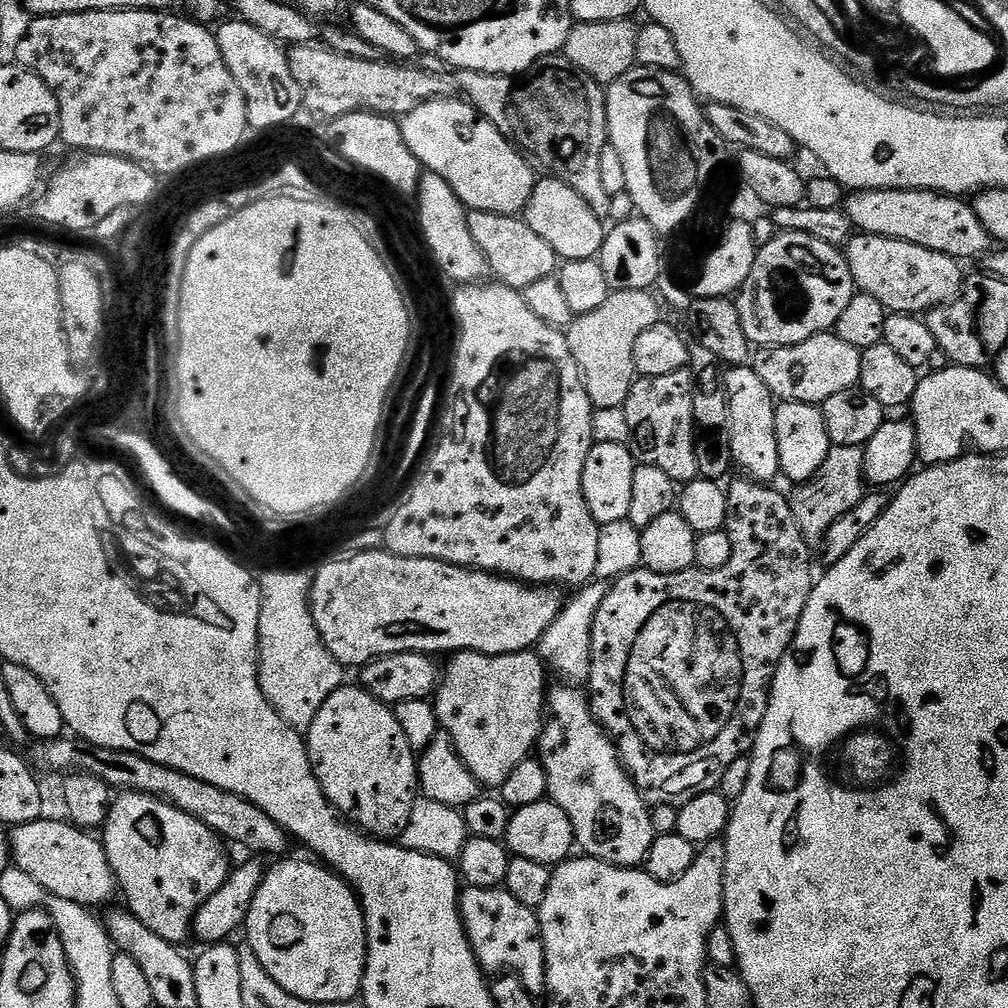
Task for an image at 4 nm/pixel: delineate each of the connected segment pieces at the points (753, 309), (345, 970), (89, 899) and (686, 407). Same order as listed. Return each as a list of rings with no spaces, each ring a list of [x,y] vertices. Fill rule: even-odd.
[[[780,232],[774,242],[758,249],[754,270],[750,270],[750,278],[746,278],[734,303],[749,345],[767,350],[794,346],[806,342],[806,338],[832,332],[857,291],[841,249],[810,234]]]
[[[281,859],[279,862],[281,864],[276,864],[267,869],[264,873],[264,877],[262,878],[262,882],[258,886],[258,894],[254,894],[254,902],[250,906],[250,914],[246,918],[246,922],[244,923],[244,927],[242,929],[243,935],[248,935],[248,940],[246,940],[247,947],[251,948],[252,952],[258,958],[258,962],[262,962],[262,966],[266,970],[266,974],[270,974],[270,978],[274,978],[274,982],[278,982],[278,986],[282,986],[282,990],[286,990],[286,994],[294,994],[294,998],[302,998],[306,1002],[318,1002],[321,1006],[328,1006],[328,1004],[332,1004],[332,1006],[339,1006],[342,1002],[346,1002],[347,1000],[356,1000],[357,997],[361,995],[363,986],[364,986],[364,967],[366,966],[366,962],[368,961],[368,935],[366,934],[366,922],[364,921],[364,909],[360,907],[360,898],[356,895],[355,892],[352,891],[351,884],[347,884],[342,877],[336,875],[335,872],[332,871],[331,868],[325,866],[323,863],[315,862],[316,864],[311,864],[308,860],[284,860]]]
[[[41,818],[34,822],[15,825],[11,829],[10,839],[12,841],[12,864],[21,868],[26,874],[30,874],[38,885],[48,892],[50,897],[57,896],[63,900],[69,900],[75,904],[84,905],[85,909],[95,909],[95,904],[107,905],[112,895],[117,895],[118,885],[116,876],[112,873],[110,862],[106,858],[106,850],[99,839],[96,840],[91,831],[78,828],[67,819],[47,820]]]
[[[688,368],[674,374],[658,374],[637,378],[626,398],[623,410],[630,426],[630,447],[637,464],[658,466],[677,482],[697,479],[696,438],[692,398],[696,395],[696,377]]]

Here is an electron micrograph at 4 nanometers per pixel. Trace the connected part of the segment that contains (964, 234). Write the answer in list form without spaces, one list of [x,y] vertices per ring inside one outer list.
[[[879,188],[865,192],[856,190],[845,199],[842,210],[850,218],[857,233],[914,242],[914,246],[938,250],[961,262],[972,260],[975,256],[983,258],[994,248],[993,238],[986,226],[982,226],[975,207],[959,196],[945,196],[942,192],[913,188]]]

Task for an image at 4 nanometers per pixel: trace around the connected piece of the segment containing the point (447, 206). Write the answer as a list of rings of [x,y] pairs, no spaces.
[[[430,171],[426,177],[421,192],[424,226],[425,231],[428,232],[428,240],[432,241],[436,255],[444,264],[444,276],[447,279],[457,280],[457,285],[460,286],[483,281],[489,275],[488,263],[482,250],[478,250],[478,242],[474,242],[474,238],[470,235],[469,209],[464,207],[458,194],[450,190],[450,182],[446,182],[446,178]]]

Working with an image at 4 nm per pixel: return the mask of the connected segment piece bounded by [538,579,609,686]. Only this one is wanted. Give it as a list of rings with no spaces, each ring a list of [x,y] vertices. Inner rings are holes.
[[[593,579],[591,582],[583,585],[579,590],[573,591],[576,592],[573,596],[570,596],[570,599],[565,603],[564,609],[558,614],[558,618],[554,618],[554,622],[550,622],[550,630],[546,630],[546,634],[542,634],[542,638],[540,639],[540,643],[538,645],[538,655],[541,660],[544,661],[545,665],[557,668],[558,671],[561,672],[562,675],[565,676],[565,681],[571,682],[576,686],[584,686],[587,685],[588,679],[590,678],[590,662],[592,661],[592,635],[594,634],[594,614],[598,614],[598,606],[602,606],[602,600],[606,598],[606,594],[608,593],[609,585],[605,583],[605,581]]]

